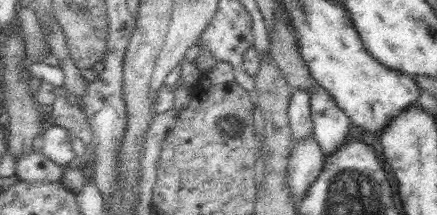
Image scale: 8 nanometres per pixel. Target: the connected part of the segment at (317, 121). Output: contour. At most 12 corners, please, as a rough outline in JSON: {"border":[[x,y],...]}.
{"border":[[316,82],[313,136],[327,158],[348,140],[351,119]]}

